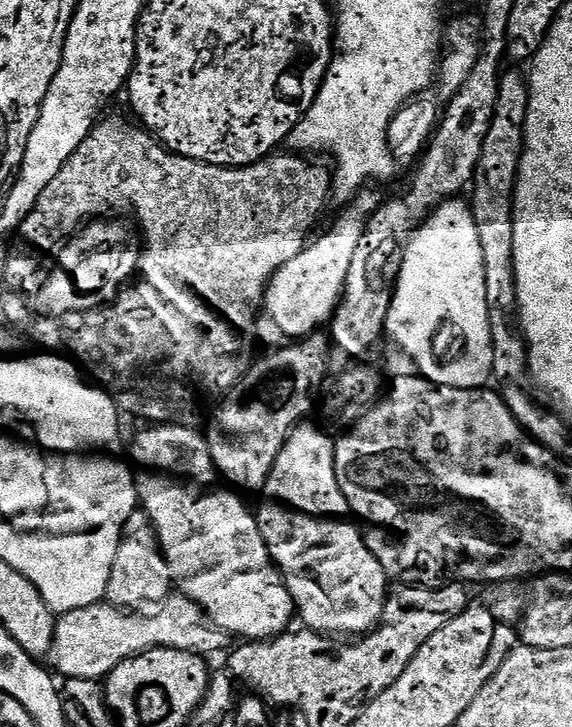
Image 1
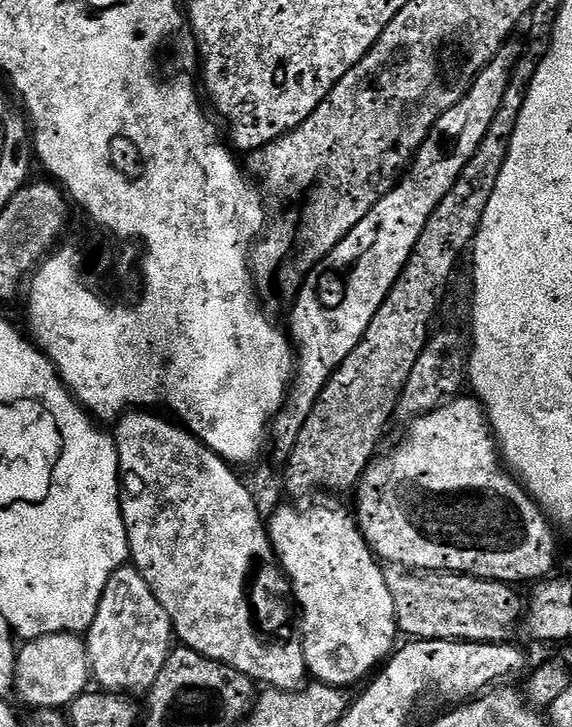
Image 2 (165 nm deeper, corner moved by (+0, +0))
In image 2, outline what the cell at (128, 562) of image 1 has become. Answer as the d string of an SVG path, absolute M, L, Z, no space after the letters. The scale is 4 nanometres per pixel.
M135 566L119 568L110 578L98 614L87 630L86 643L92 674L101 689L144 694L162 674L162 666L174 647L172 619L162 610L162 602L154 598L146 578Z

